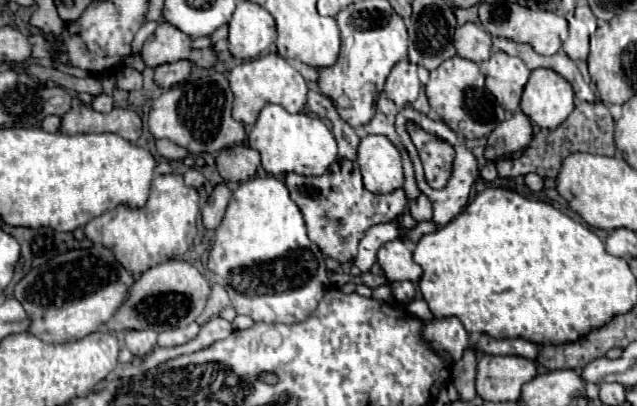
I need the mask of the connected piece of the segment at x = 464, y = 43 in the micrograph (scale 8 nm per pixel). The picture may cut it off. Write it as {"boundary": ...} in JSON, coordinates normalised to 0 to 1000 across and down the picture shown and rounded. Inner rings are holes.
{"boundary":[[[727,59],[714,74],[714,123],[724,143],[755,158],[771,138],[771,89],[749,59]]]}

